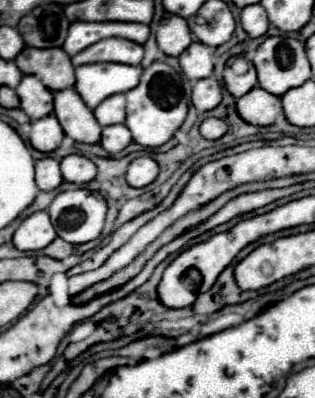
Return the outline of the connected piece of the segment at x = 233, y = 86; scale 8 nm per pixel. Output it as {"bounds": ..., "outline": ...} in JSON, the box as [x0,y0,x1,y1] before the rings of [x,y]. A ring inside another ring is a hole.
{"bounds":[224,66,256,98],"outline":[[[226,66],[224,68],[224,84],[234,98],[240,98],[256,86],[256,70],[250,66],[250,70],[246,74],[234,74],[232,68]]]}

